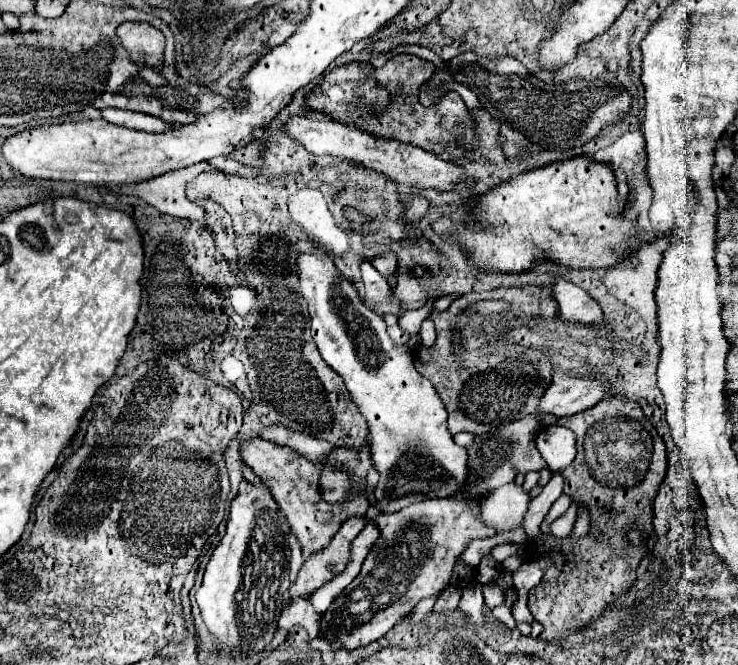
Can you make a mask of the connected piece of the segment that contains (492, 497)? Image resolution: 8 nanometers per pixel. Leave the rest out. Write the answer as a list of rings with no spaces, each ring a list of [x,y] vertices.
[[[512,481],[498,489],[492,489],[482,499],[478,499],[478,519],[494,527],[496,533],[512,531],[522,527],[530,505],[530,493],[522,489],[520,483]]]

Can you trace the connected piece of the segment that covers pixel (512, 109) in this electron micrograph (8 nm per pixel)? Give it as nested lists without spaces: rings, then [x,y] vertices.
[[[466,51],[454,59],[448,61],[450,73],[454,77],[454,81],[458,81],[460,85],[468,87],[470,91],[474,91],[478,95],[480,105],[494,117],[500,119],[502,125],[518,131],[520,135],[524,135],[532,145],[540,145],[542,149],[556,149],[556,151],[564,151],[564,149],[576,149],[582,147],[584,143],[588,143],[590,139],[602,135],[602,129],[606,125],[612,125],[616,121],[620,121],[622,115],[626,115],[632,107],[632,95],[626,87],[616,85],[616,83],[606,83],[602,79],[574,79],[568,83],[546,83],[542,79],[538,79],[536,75],[532,75],[516,57],[492,57],[492,59],[484,59],[474,51]]]

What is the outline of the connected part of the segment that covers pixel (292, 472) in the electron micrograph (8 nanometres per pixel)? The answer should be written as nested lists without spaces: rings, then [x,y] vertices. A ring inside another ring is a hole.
[[[254,437],[248,439],[240,445],[240,453],[242,459],[254,469],[254,473],[258,477],[262,477],[270,489],[274,499],[278,501],[278,505],[282,507],[288,525],[300,545],[300,549],[308,555],[322,551],[324,547],[328,547],[330,539],[334,537],[334,533],[340,529],[340,525],[352,517],[352,515],[362,515],[368,511],[368,503],[364,503],[364,497],[358,497],[358,501],[354,503],[342,503],[342,505],[330,505],[326,501],[322,501],[320,493],[314,493],[318,489],[318,479],[320,479],[320,467],[306,461],[306,457],[298,455],[296,451],[292,451],[290,447],[282,447],[276,443],[270,443],[262,437]]]

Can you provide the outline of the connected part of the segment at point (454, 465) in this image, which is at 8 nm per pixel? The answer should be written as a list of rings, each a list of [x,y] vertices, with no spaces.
[[[318,251],[300,253],[298,281],[300,295],[304,297],[310,317],[312,317],[312,337],[318,345],[322,359],[344,379],[346,389],[352,395],[352,401],[358,405],[360,413],[368,421],[370,429],[370,445],[372,445],[372,461],[380,471],[380,481],[376,485],[378,509],[394,513],[412,503],[434,499],[434,497],[452,497],[460,489],[466,487],[468,481],[468,453],[464,447],[456,445],[448,427],[446,427],[446,409],[442,399],[438,397],[434,385],[424,379],[412,365],[410,347],[396,345],[388,331],[386,323],[380,315],[372,313],[364,301],[360,299],[354,285],[340,273],[336,265],[336,257],[324,251],[326,257],[320,257]]]

